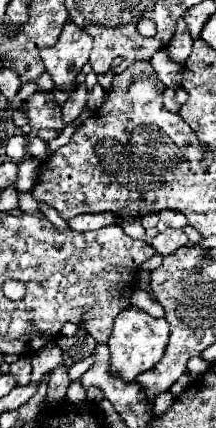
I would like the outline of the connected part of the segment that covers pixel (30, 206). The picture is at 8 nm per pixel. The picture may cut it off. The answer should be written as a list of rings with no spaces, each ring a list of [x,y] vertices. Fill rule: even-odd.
[[[18,193],[18,207],[20,207],[22,211],[26,211],[26,213],[30,214],[41,212],[40,209],[38,209],[36,199],[34,199],[30,193]]]

